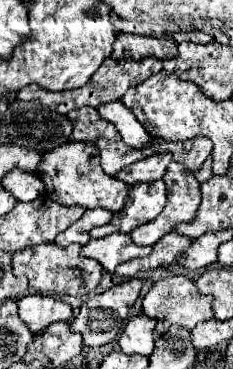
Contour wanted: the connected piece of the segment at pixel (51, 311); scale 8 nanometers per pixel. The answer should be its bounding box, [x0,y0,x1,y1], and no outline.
[18,295,72,335]

